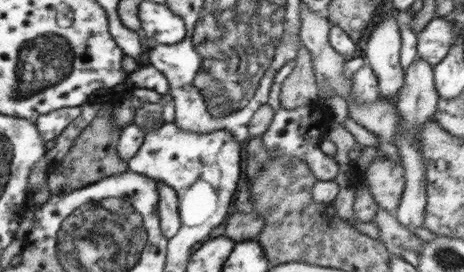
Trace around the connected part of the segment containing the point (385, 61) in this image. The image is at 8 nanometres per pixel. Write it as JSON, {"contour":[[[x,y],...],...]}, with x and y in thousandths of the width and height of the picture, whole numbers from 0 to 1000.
{"contour":[[[830,63],[800,114],[789,154],[789,210],[813,283],[817,349],[853,360],[873,301],[862,243],[862,103],[853,63]]]}

